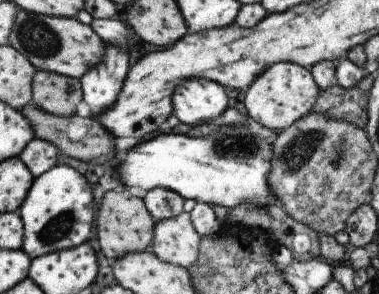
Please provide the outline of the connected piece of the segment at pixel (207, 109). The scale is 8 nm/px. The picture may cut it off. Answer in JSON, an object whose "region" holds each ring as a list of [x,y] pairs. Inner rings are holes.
{"region":[[[186,79],[171,94],[171,114],[192,126],[215,119],[227,106],[222,86],[206,79]]]}

